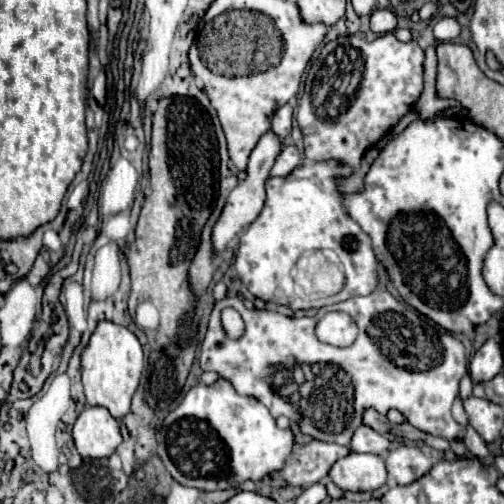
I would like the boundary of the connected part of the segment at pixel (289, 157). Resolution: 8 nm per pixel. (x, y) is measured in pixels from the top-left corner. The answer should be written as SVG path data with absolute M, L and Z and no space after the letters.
M284 144L282 150L280 150L280 154L278 154L278 158L276 158L276 162L274 162L274 166L272 166L270 174L272 176L286 176L298 164L300 164L300 152L298 152L298 148L294 144Z

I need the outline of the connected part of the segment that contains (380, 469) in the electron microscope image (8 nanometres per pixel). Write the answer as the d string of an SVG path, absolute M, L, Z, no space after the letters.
M350 452L348 456L334 462L328 476L342 490L372 492L386 482L386 468L384 468L384 460L376 454Z

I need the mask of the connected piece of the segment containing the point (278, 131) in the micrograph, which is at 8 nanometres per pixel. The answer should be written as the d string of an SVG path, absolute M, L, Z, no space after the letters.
M284 104L282 108L276 110L272 118L272 132L284 140L290 134L290 124L292 124L292 106Z

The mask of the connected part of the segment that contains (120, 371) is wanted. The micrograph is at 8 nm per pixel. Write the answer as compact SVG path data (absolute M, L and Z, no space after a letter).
M110 320L98 322L88 346L82 352L82 384L86 402L108 408L110 414L120 420L130 412L130 400L138 388L143 370L144 354L138 338L128 328Z

